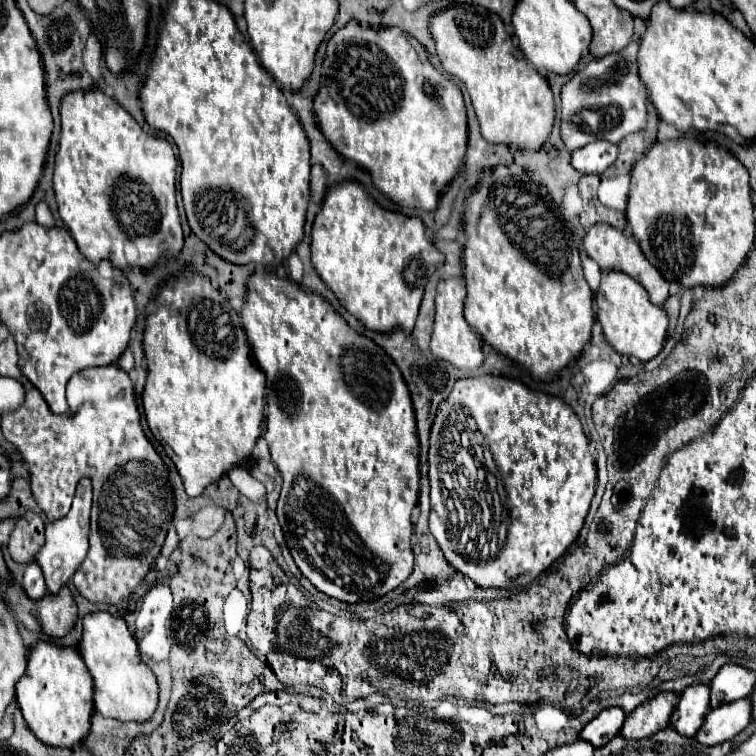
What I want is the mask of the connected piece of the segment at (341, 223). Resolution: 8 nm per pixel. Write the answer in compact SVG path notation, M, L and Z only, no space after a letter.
M341 181L341 185L333 185L327 191L323 207L313 223L311 259L315 271L335 293L337 301L359 323L379 333L391 333L393 329L409 333L413 329L425 285L433 271L445 263L443 253L439 253L437 247L427 239L425 225L419 217L407 217L379 207L357 181Z

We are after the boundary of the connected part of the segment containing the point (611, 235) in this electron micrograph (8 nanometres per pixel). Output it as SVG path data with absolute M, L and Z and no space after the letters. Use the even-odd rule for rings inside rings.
M597 223L585 233L583 247L585 247L587 255L599 265L601 271L623 271L629 277L633 277L635 281L639 281L645 287L645 291L649 295L649 301L653 301L653 305L663 305L667 301L667 297L669 297L669 283L661 277L661 273L657 273L657 269L653 269L653 265L643 255L639 243L633 237L627 237L623 231L619 231L613 225Z

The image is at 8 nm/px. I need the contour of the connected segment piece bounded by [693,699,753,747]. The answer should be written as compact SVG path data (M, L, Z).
M749 699L725 703L705 715L701 729L695 733L693 739L699 745L707 747L719 745L739 735L751 723L751 719L753 717L749 715Z

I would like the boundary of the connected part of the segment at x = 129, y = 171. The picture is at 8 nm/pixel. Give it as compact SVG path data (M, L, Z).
M99 89L67 93L61 101L61 143L53 175L59 215L89 261L107 259L117 269L153 269L161 257L179 255L183 231L175 201L175 155L165 139L147 135L139 123Z

